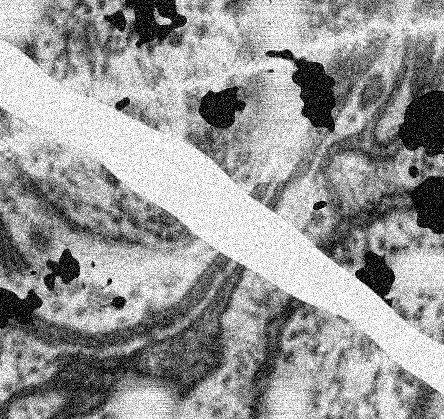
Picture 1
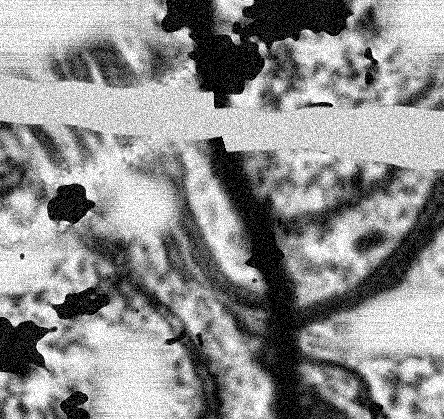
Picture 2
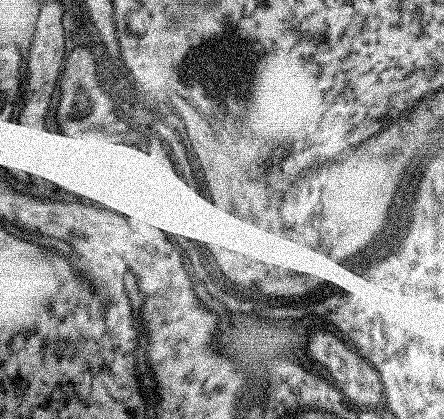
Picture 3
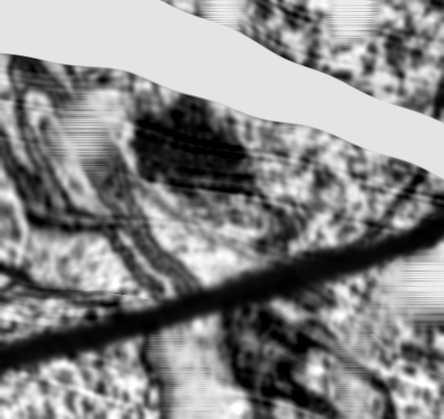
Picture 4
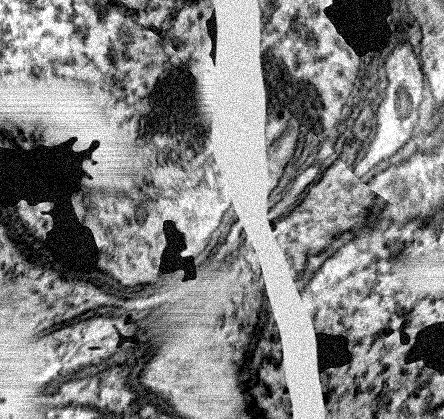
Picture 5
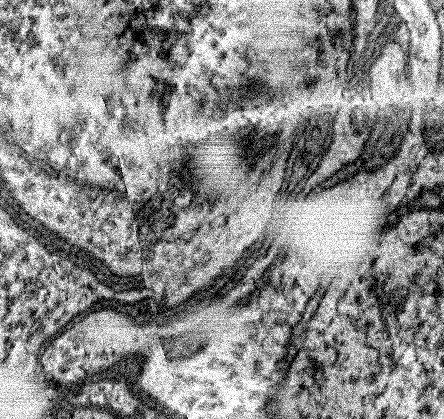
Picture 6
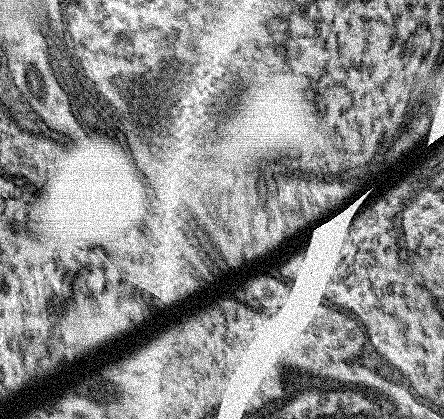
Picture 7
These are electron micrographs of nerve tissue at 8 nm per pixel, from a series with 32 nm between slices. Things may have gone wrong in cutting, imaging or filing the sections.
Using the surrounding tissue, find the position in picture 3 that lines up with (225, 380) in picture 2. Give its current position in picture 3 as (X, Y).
(159, 376)

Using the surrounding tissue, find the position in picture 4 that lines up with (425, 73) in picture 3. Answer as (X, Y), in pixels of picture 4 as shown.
(394, 169)

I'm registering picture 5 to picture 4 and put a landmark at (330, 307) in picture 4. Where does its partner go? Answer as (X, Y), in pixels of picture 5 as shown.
(98, 295)

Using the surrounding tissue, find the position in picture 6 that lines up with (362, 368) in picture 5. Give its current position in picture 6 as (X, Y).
(359, 411)

